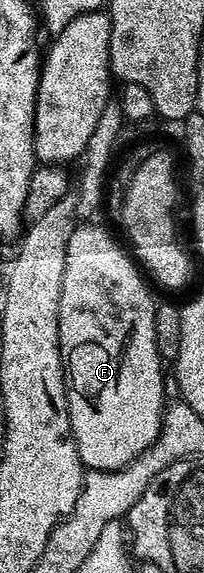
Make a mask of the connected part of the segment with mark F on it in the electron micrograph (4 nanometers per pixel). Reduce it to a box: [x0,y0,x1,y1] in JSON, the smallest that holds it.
[58,222,168,472]

